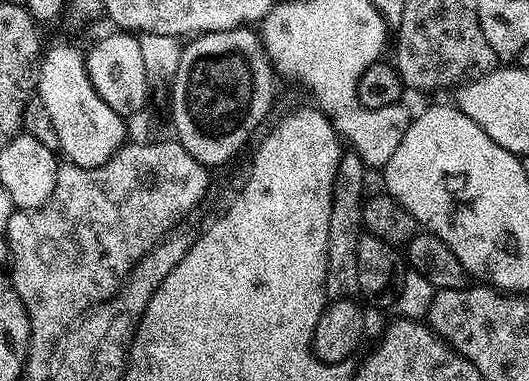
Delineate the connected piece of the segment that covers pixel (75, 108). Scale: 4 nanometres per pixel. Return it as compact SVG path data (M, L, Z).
M56 43L49 51L47 48L43 52L38 67L38 97L50 113L50 121L54 121L60 151L67 162L94 169L98 165L106 165L106 161L110 161L110 157L124 146L125 116L114 113L114 109L98 97L88 76L85 52L79 51L74 44Z

